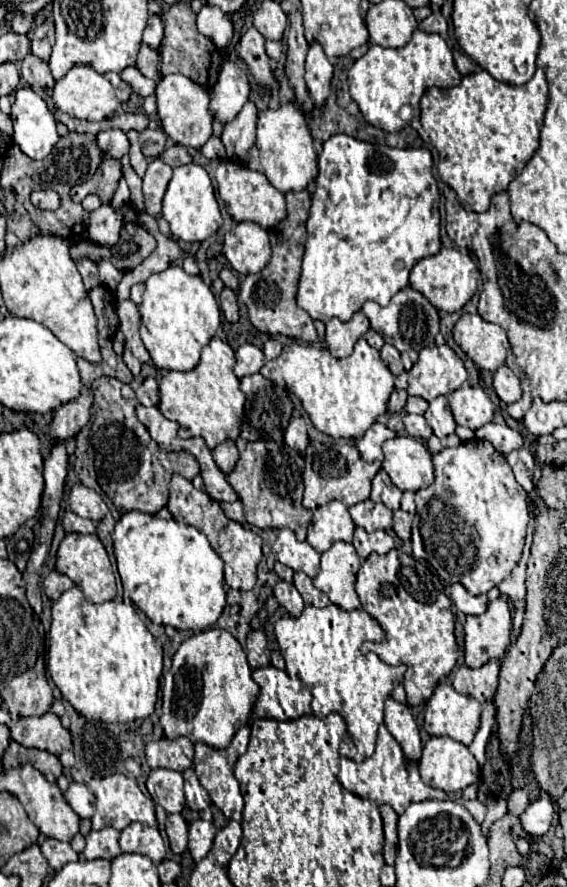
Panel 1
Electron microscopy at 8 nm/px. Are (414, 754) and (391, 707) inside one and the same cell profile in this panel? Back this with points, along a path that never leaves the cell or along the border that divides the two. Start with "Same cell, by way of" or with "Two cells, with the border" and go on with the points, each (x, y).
Same cell, by way of (415, 753), (413, 738)

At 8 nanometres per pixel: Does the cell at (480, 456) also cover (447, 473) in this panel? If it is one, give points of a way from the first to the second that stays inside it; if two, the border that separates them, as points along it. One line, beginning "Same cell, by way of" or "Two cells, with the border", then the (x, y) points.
Same cell, by way of (461, 463)

